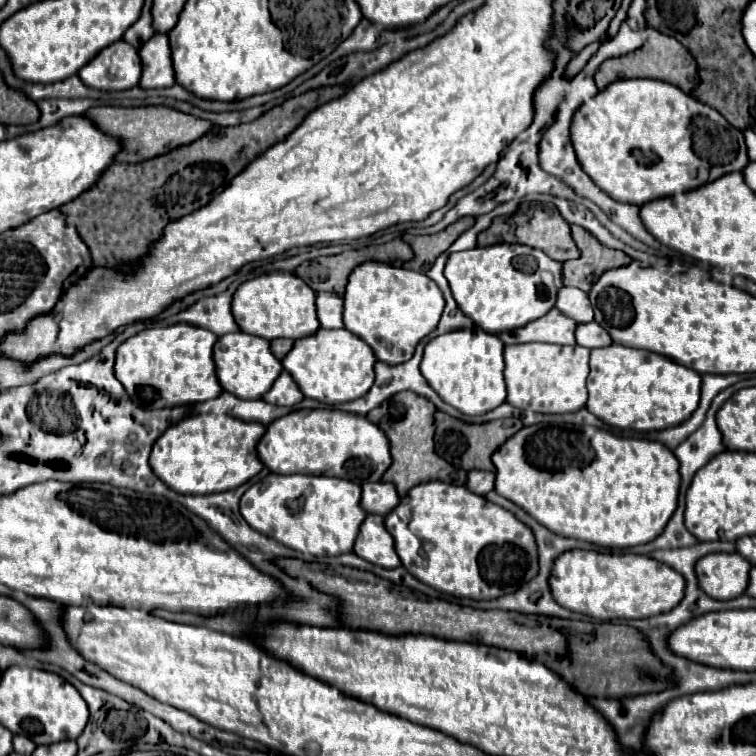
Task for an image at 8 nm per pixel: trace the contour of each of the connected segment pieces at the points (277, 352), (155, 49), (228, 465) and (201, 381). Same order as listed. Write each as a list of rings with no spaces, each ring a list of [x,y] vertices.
[[[273,339],[271,341],[271,351],[277,359],[283,359],[293,347],[293,339]]]
[[[153,35],[141,49],[141,89],[161,89],[175,85],[175,75],[171,69],[171,51],[167,35]]]
[[[215,413],[191,415],[191,417],[181,419],[175,425],[171,425],[155,441],[151,455],[149,455],[149,465],[155,471],[155,475],[177,493],[203,495],[203,493],[229,491],[229,489],[243,485],[245,481],[249,481],[251,477],[255,477],[263,469],[263,463],[259,461],[257,451],[255,451],[255,445],[263,433],[265,433],[265,427],[261,423],[247,423],[247,421],[229,417],[229,415],[215,415]]]
[[[189,323],[139,331],[117,347],[115,377],[123,383],[133,403],[143,409],[165,409],[207,401],[223,391],[219,379],[215,379],[215,343],[217,337],[211,331]]]

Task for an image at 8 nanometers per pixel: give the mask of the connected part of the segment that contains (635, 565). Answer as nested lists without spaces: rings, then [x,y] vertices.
[[[585,549],[565,551],[555,559],[549,575],[553,599],[575,613],[589,615],[599,621],[611,619],[645,619],[667,613],[683,599],[685,579],[671,567],[645,555],[611,555]]]

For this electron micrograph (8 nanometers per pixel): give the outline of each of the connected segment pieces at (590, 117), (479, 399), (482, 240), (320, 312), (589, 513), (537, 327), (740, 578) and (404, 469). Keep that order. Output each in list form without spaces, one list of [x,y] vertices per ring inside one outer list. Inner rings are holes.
[[[619,79],[607,85],[603,91],[599,91],[593,99],[585,101],[573,115],[571,143],[583,171],[609,197],[615,197],[617,201],[623,201],[623,203],[633,203],[633,205],[643,205],[659,197],[669,197],[669,195],[697,189],[705,181],[709,181],[711,169],[713,169],[713,179],[717,179],[725,173],[741,171],[749,163],[743,133],[739,129],[731,127],[723,119],[723,115],[703,105],[695,97],[683,93],[679,87],[665,81],[657,81],[657,79]],[[693,115],[705,115],[709,121],[719,121],[719,153],[717,153],[719,161],[711,161],[711,159],[703,161],[693,151],[693,139],[689,133]]]
[[[459,329],[431,339],[425,345],[421,373],[445,403],[465,415],[483,415],[499,407],[507,395],[503,381],[503,343],[497,335],[483,329]]]
[[[521,203],[519,211],[515,215],[505,215],[505,217],[495,217],[491,227],[479,233],[477,237],[479,247],[495,245],[495,243],[521,243],[521,245],[531,245],[535,249],[541,249],[555,261],[569,261],[579,257],[579,249],[575,247],[571,239],[571,229],[567,221],[559,215],[557,207],[553,203]]]
[[[317,293],[317,317],[323,329],[343,327],[343,299],[335,293]]]
[[[531,425],[509,437],[491,459],[497,469],[495,491],[561,537],[626,549],[655,539],[677,507],[679,463],[671,449],[655,441],[615,437],[615,434],[591,425],[555,425],[553,433],[553,427],[547,425],[545,445],[545,425]]]
[[[553,307],[541,319],[535,319],[525,327],[515,329],[513,337],[515,343],[543,341],[543,343],[557,343],[557,345],[575,345],[575,327],[577,323],[573,319],[569,319],[559,309]]]
[[[709,553],[695,565],[699,587],[713,599],[739,597],[747,587],[749,561],[739,553]]]
[[[401,391],[391,399],[383,401],[367,415],[367,419],[375,423],[389,439],[393,463],[385,471],[381,481],[393,483],[395,489],[399,491],[399,497],[405,497],[411,487],[423,481],[447,481],[449,473],[453,471],[453,467],[433,451],[433,431],[435,431],[433,413],[435,405],[431,401],[415,395],[413,391]]]

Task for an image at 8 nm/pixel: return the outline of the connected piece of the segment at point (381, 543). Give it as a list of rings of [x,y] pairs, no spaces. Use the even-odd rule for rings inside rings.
[[[373,513],[367,515],[367,519],[363,521],[363,527],[359,527],[353,553],[385,569],[393,569],[401,565],[393,547],[393,537],[387,533],[381,515],[373,515]]]

